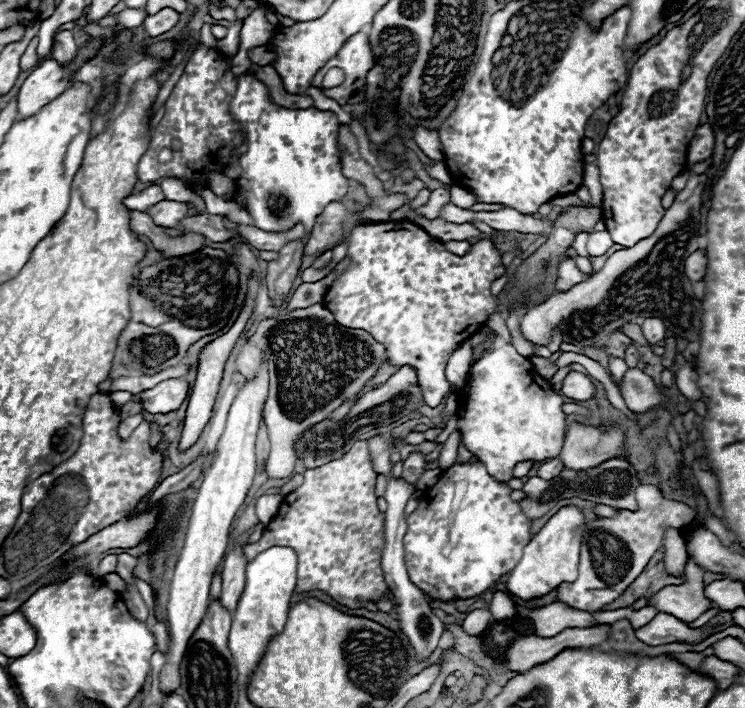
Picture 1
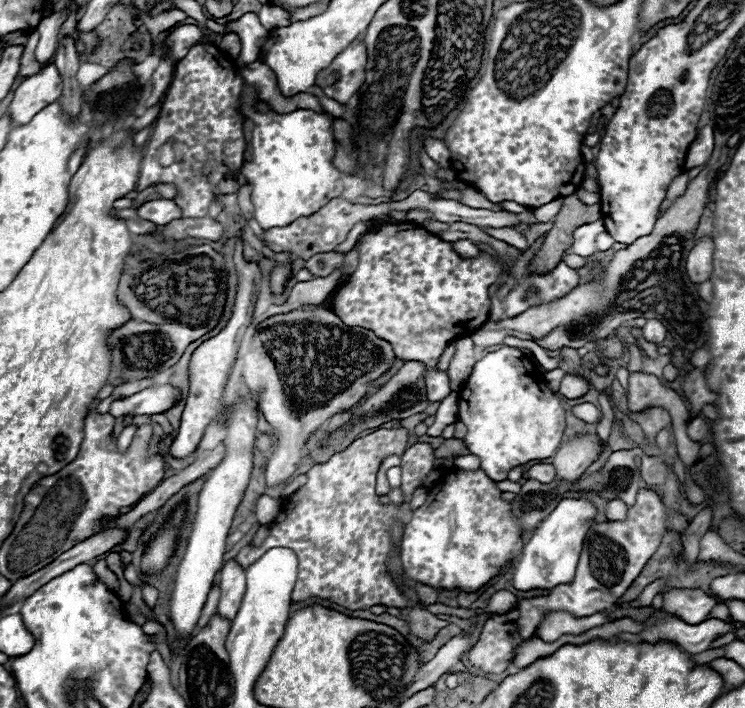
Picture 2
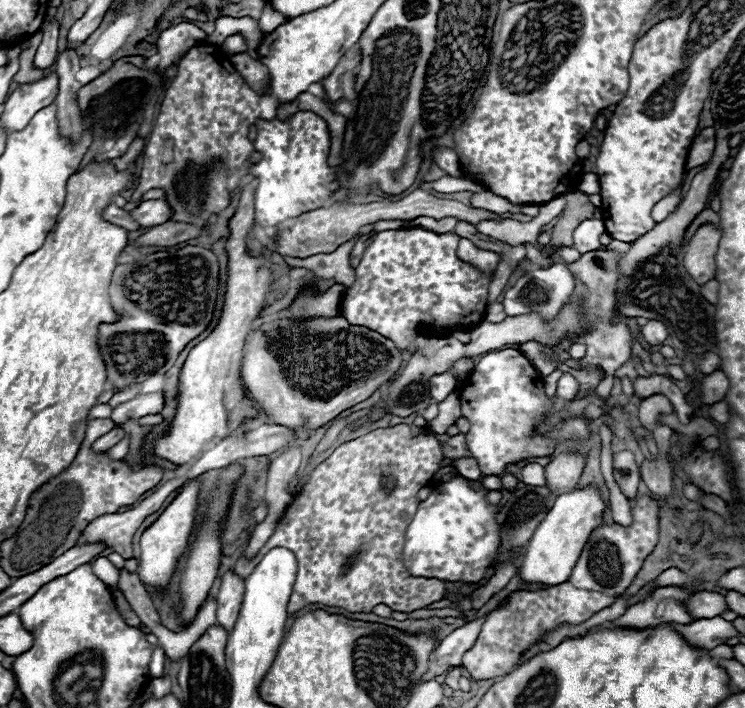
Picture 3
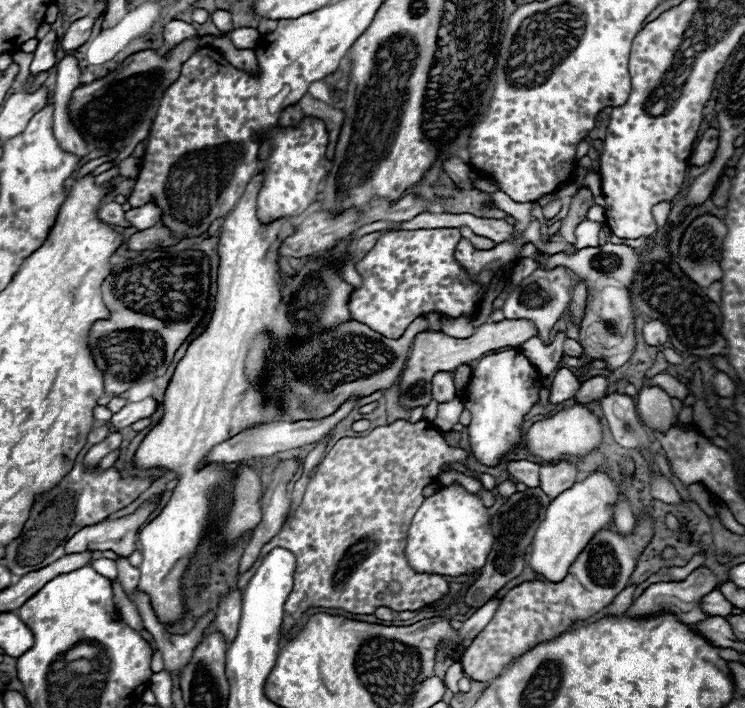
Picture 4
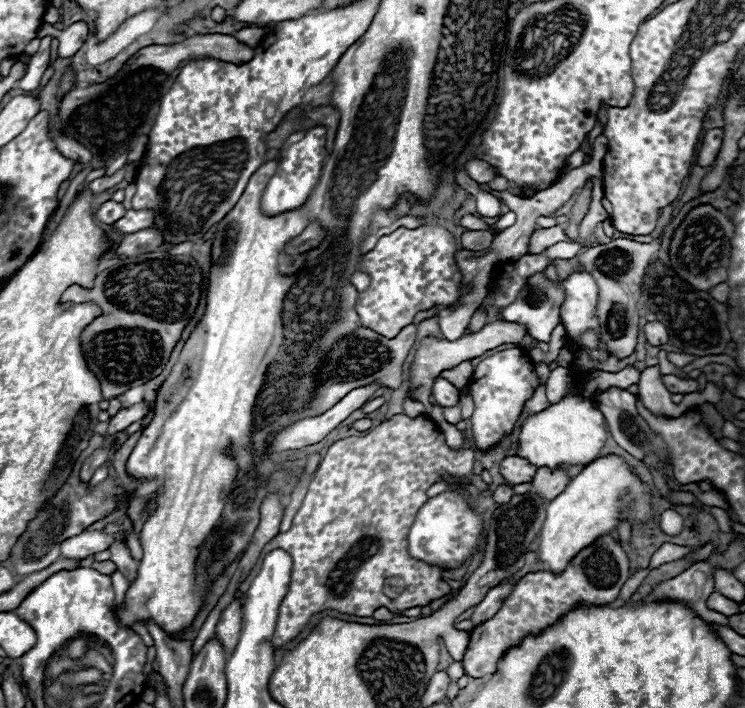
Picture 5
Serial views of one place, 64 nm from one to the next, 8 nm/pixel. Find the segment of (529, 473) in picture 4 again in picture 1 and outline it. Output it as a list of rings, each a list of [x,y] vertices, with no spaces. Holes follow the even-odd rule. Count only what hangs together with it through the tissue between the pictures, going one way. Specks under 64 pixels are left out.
[[[554,458],[554,460],[550,460],[550,462],[544,462],[544,464],[538,468],[538,476],[544,478],[544,480],[550,480],[552,476],[558,476],[558,474],[562,472],[562,468],[564,468],[562,460],[560,460],[560,458]]]

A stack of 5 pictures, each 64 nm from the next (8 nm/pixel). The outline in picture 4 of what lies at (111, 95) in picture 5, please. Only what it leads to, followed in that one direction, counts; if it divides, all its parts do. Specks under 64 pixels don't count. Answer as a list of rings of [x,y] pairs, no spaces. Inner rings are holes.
[[[200,36],[198,40],[186,40],[180,46],[176,46],[168,58],[158,56],[154,50],[136,52],[128,56],[116,70],[112,70],[104,78],[76,88],[72,98],[72,118],[80,122],[82,130],[86,132],[86,140],[92,142],[96,138],[106,146],[120,146],[146,116],[156,114],[164,88],[168,88],[168,84],[172,84],[172,80],[180,76],[180,64],[184,64],[184,60],[188,60],[188,56],[196,48],[204,48],[204,46],[216,48],[232,66],[240,70],[246,70],[250,74],[258,72],[254,50],[236,50],[228,36],[224,38]]]

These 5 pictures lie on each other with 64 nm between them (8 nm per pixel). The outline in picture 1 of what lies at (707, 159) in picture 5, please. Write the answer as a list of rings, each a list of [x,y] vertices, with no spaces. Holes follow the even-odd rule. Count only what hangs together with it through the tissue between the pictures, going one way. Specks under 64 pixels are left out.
[[[702,124],[696,128],[694,138],[690,140],[688,164],[696,164],[710,158],[712,150],[714,150],[714,130],[710,128],[710,124]]]

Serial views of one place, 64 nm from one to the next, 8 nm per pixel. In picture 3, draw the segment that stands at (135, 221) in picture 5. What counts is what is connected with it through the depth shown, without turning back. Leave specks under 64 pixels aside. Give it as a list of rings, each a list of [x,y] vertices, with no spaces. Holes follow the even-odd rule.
[[[146,200],[138,208],[134,208],[130,214],[138,224],[144,224],[144,228],[152,228],[156,224],[168,222],[174,210],[166,200]]]

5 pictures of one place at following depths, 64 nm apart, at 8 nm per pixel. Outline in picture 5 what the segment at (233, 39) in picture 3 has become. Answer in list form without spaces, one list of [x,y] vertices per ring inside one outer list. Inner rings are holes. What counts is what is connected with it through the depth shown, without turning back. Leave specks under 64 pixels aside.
[[[252,26],[252,28],[242,28],[242,30],[238,30],[234,36],[238,38],[238,42],[256,48],[258,42],[266,36],[266,30],[264,30],[264,28],[258,28],[258,26]]]

